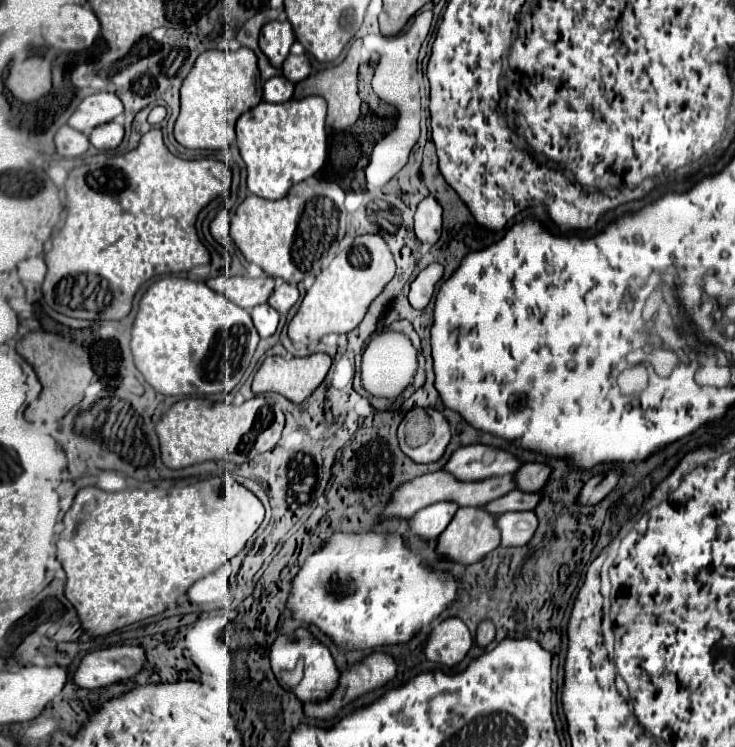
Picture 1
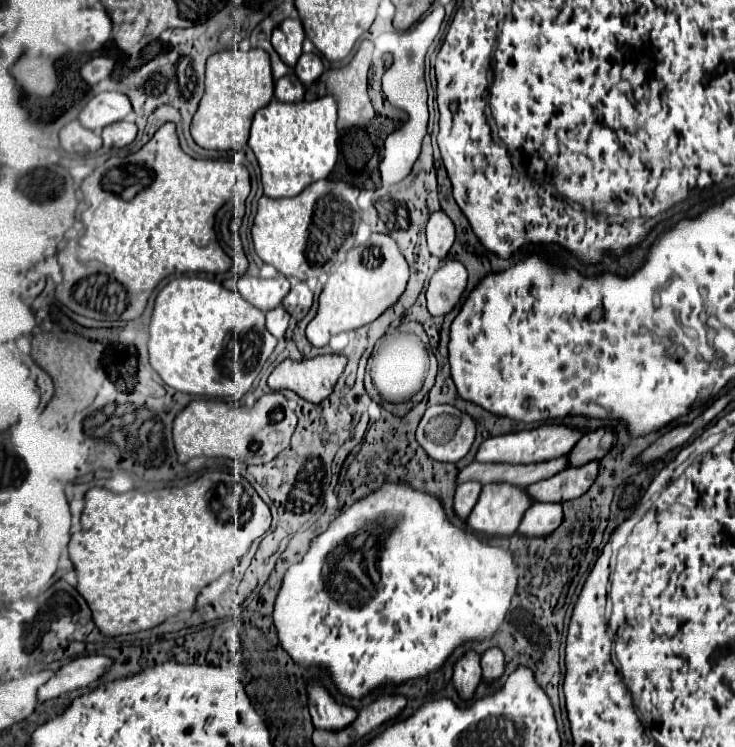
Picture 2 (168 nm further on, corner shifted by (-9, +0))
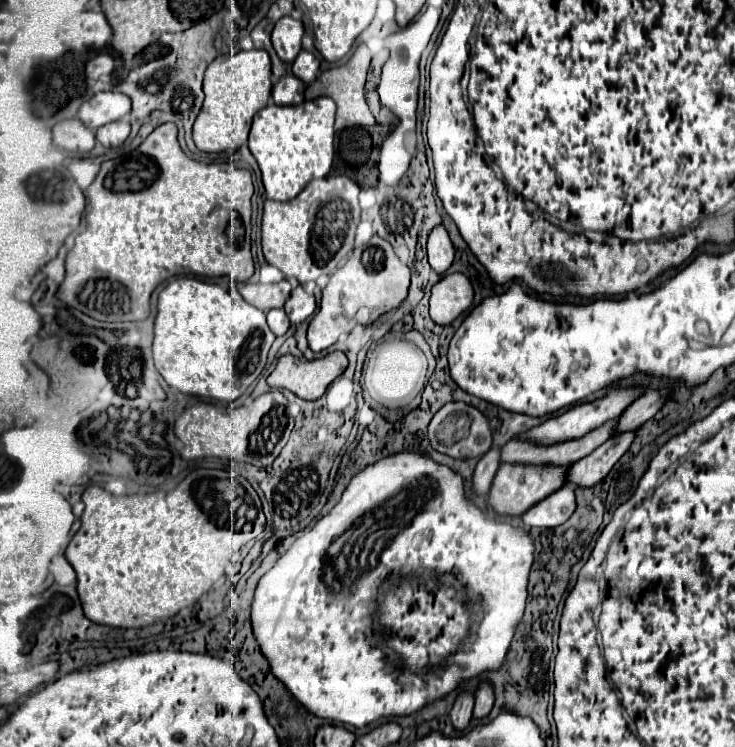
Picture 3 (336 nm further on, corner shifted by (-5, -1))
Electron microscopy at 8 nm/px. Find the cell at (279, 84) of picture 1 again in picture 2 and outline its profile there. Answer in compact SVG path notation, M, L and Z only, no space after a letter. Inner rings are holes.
M293 73L281 77L281 79L275 83L275 97L277 97L279 101L287 101L287 103L301 101L301 99L303 99L303 93L305 93L305 87L303 87L303 83L297 79L297 75L293 75Z

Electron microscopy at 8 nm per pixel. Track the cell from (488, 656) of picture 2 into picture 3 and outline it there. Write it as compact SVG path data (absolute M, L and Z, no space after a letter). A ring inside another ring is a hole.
M481 684L481 688L475 694L475 708L473 718L487 718L493 708L493 688L489 684Z

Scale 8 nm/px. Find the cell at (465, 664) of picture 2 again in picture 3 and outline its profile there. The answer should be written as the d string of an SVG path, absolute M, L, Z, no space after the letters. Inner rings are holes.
M461 694L451 712L449 712L449 718L453 722L453 728L455 730L465 730L471 722L471 714L473 714L473 696L471 694Z

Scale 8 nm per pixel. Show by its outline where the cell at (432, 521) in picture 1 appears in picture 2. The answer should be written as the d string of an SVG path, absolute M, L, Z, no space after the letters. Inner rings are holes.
M463 483L457 487L455 497L453 497L453 511L459 519L467 519L473 505L477 503L477 497L481 493L481 485L479 483Z

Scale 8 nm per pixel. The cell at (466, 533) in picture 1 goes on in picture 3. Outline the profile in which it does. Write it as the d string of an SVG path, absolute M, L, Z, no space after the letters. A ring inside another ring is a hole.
M501 464L491 492L489 492L489 506L501 514L501 516L521 516L527 512L533 504L541 502L555 490L563 488L567 484L567 472L569 466L535 466L535 464Z

